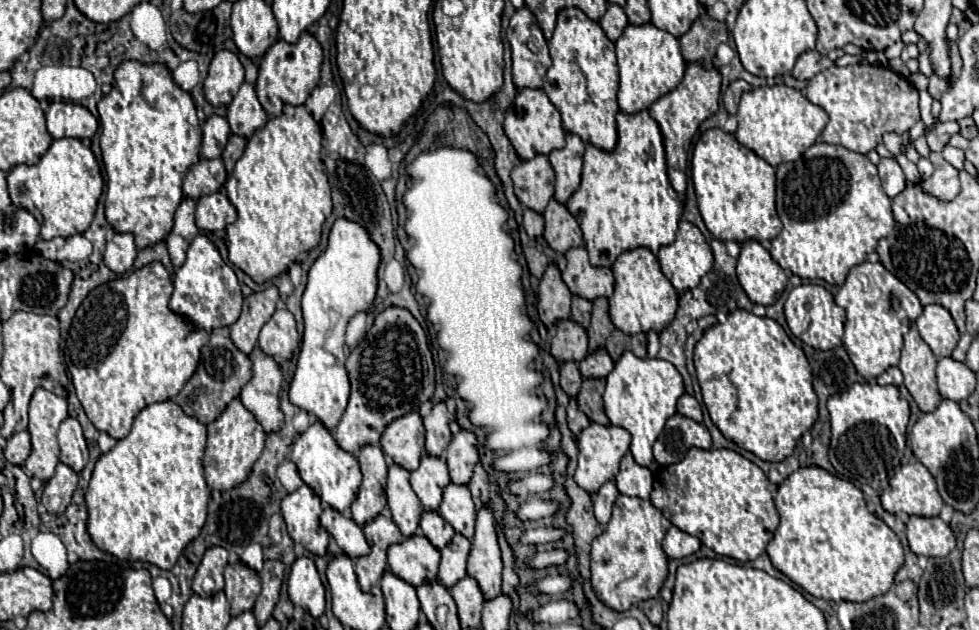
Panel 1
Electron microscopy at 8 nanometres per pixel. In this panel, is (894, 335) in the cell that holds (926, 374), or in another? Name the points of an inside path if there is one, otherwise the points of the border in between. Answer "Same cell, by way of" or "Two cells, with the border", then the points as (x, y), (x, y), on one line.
Two cells, with the border (898, 366), (901, 358), (901, 351), (904, 345), (905, 335), (908, 333), (908, 330), (910, 330), (911, 325), (914, 324)

